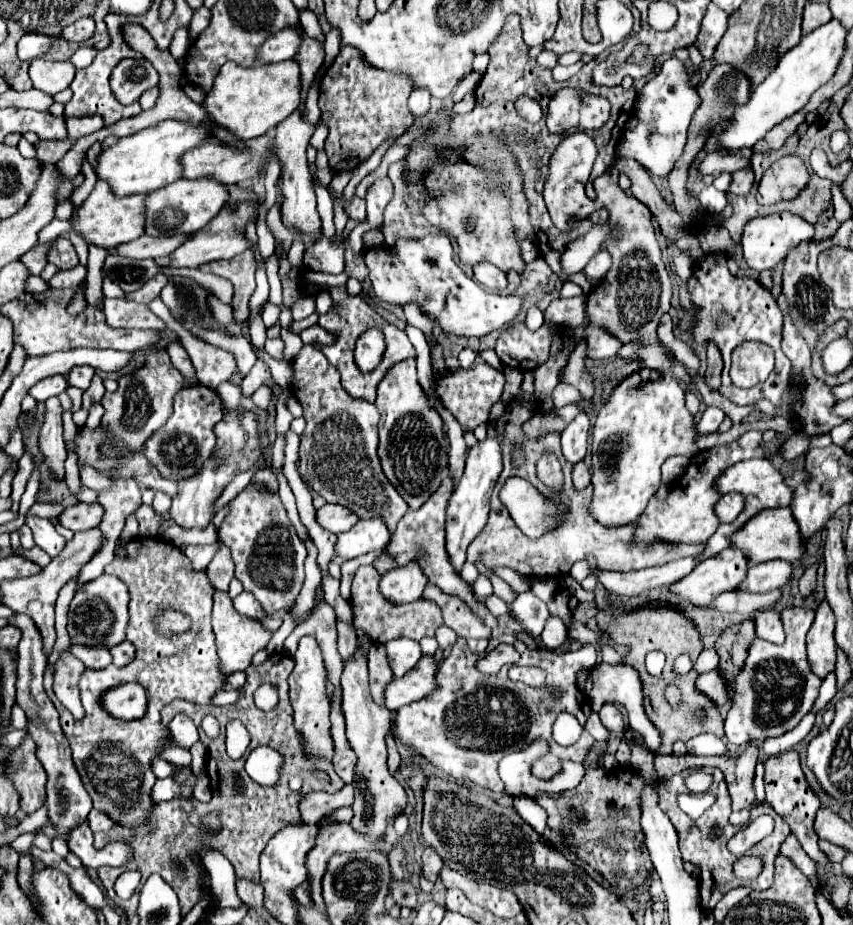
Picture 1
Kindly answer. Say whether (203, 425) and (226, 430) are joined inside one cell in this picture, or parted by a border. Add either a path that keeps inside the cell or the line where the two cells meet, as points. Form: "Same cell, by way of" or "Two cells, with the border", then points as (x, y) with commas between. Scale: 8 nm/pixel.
Two cells, with the border (203, 466), (215, 452), (217, 442), (215, 427), (226, 416), (226, 409)

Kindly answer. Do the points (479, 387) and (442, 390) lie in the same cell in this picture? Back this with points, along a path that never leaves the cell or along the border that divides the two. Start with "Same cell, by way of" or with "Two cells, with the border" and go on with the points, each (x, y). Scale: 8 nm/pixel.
Same cell, by way of (474, 382), (447, 380)

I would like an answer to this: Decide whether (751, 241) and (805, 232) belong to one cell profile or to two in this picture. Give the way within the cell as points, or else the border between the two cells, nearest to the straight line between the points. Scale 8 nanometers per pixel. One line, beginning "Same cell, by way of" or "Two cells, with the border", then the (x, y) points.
Same cell, by way of (765, 239)

